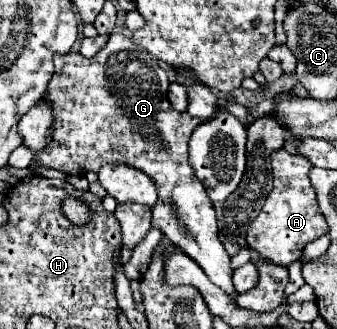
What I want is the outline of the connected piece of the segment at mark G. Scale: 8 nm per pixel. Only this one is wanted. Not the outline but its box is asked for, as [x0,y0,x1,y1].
[35,44,237,302]

